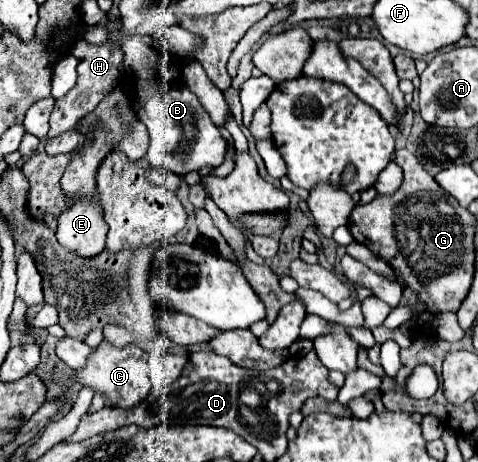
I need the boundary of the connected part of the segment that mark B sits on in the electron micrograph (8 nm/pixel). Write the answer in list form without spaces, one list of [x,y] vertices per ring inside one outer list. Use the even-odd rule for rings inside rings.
[[[120,17],[109,18],[107,28],[110,31],[109,40],[117,43],[123,52],[123,68],[129,78],[133,78],[137,88],[137,102],[135,112],[139,114],[139,120],[147,126],[151,144],[147,150],[147,160],[161,170],[173,172],[177,176],[187,176],[189,172],[201,172],[203,168],[217,168],[225,160],[227,152],[227,140],[219,132],[219,128],[213,124],[207,110],[201,106],[197,96],[181,86],[173,84],[169,88],[163,88],[157,80],[157,60],[159,54],[153,46],[151,36],[133,36],[123,34],[123,24],[118,24]],[[183,140],[183,150],[179,150],[179,144]]]

